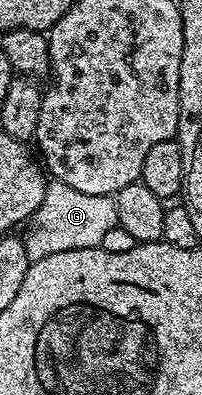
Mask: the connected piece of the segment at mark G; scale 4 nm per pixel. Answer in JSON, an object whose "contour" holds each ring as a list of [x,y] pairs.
{"contour":[[[61,180],[47,185],[41,205],[30,219],[32,229],[23,237],[29,261],[41,260],[50,254],[62,254],[62,250],[99,248],[102,237],[118,225],[118,206],[111,196],[82,194],[74,186],[66,186]]]}

